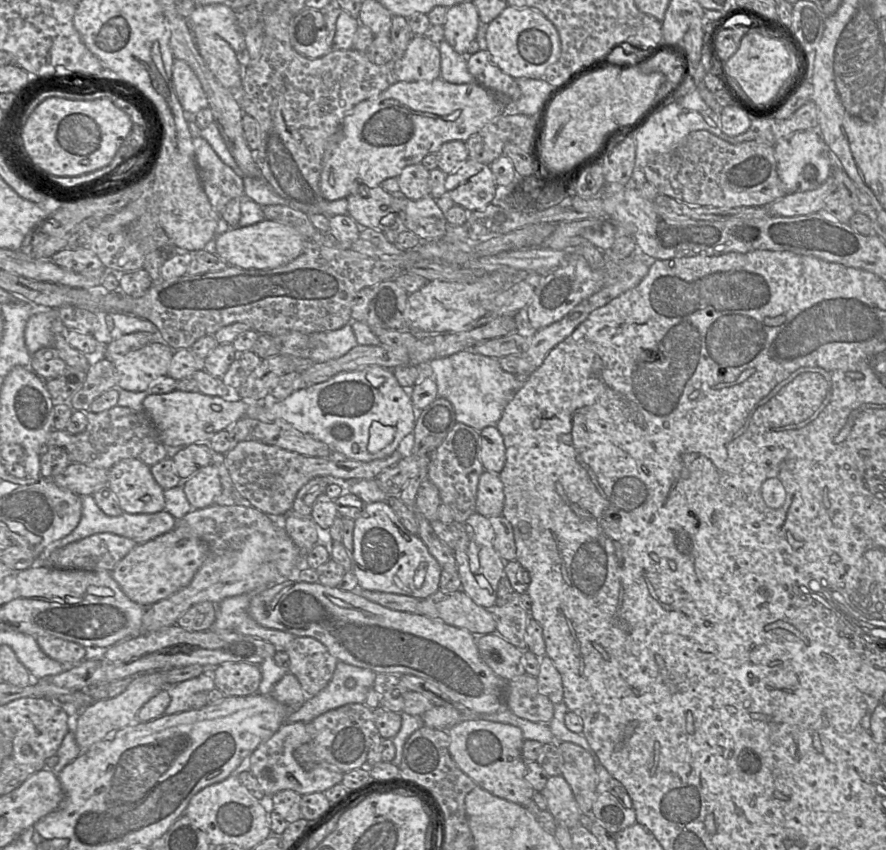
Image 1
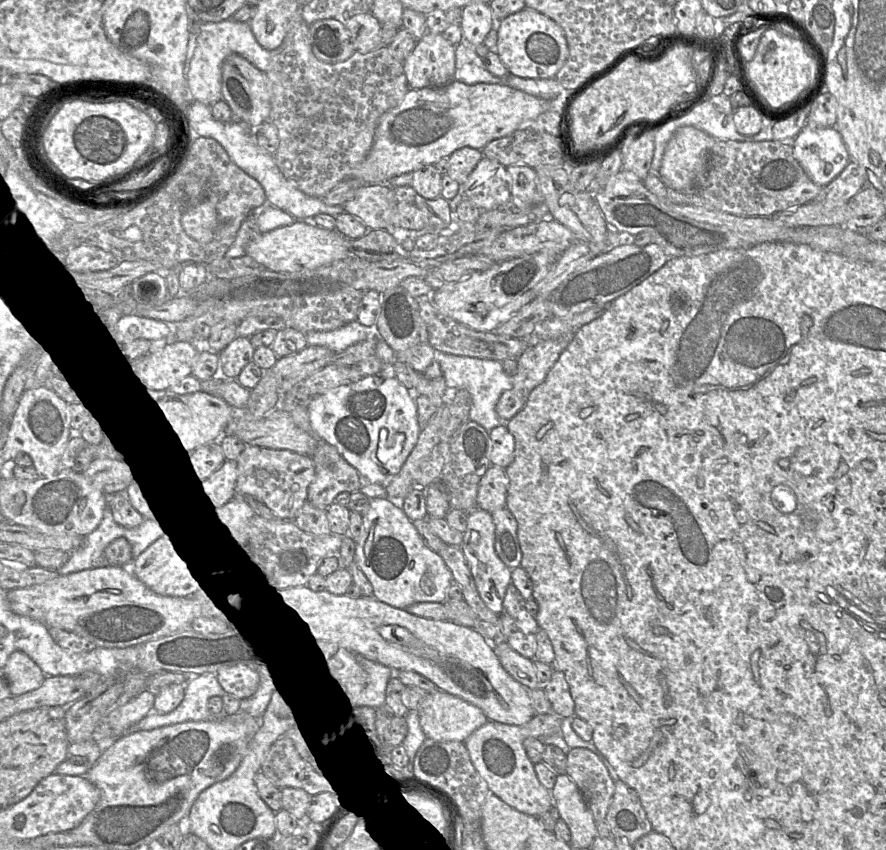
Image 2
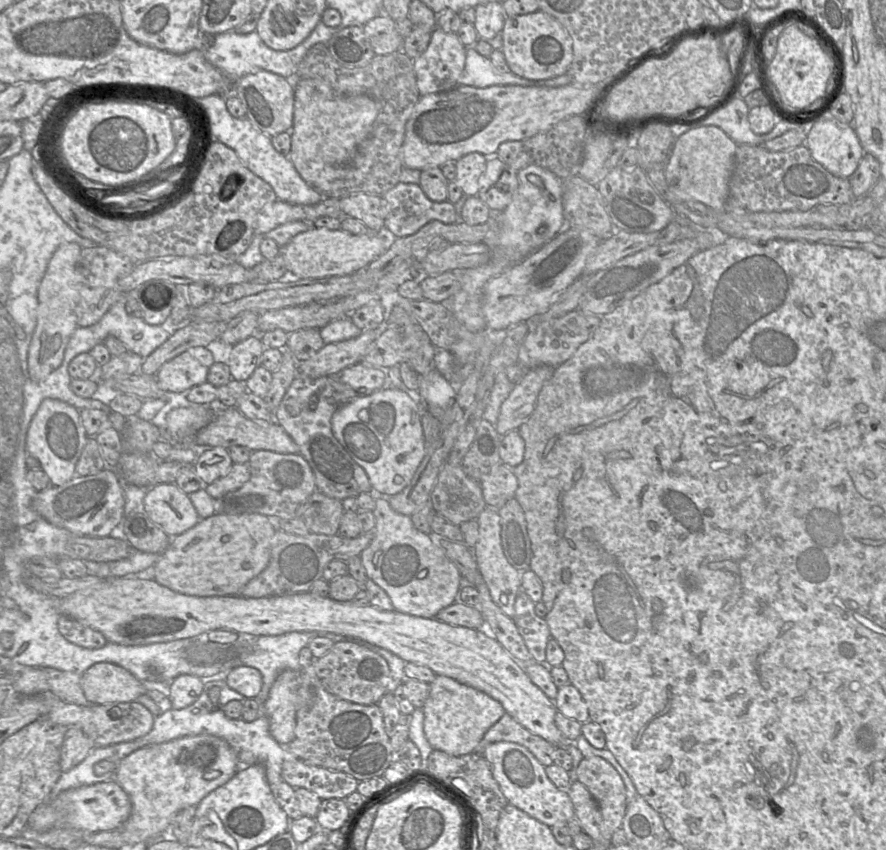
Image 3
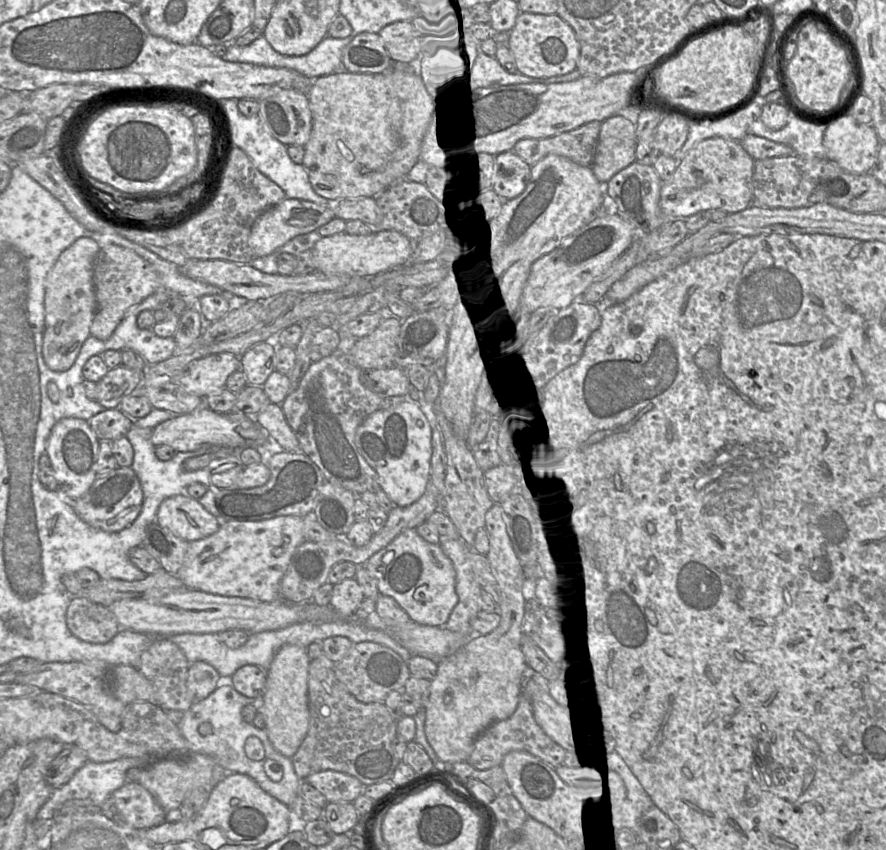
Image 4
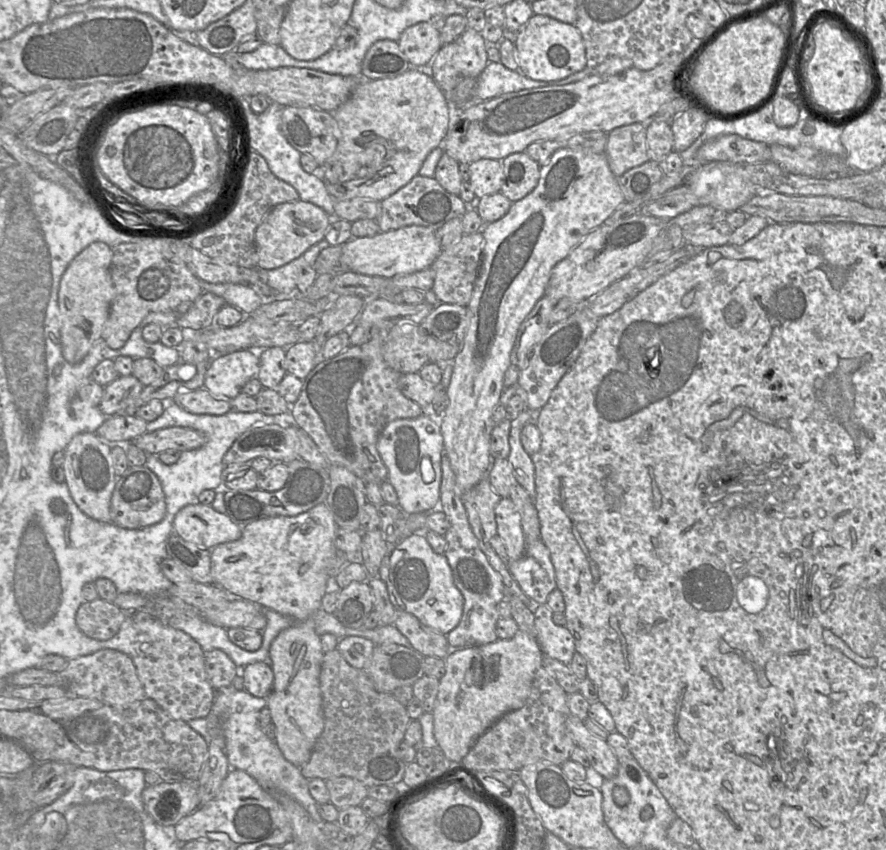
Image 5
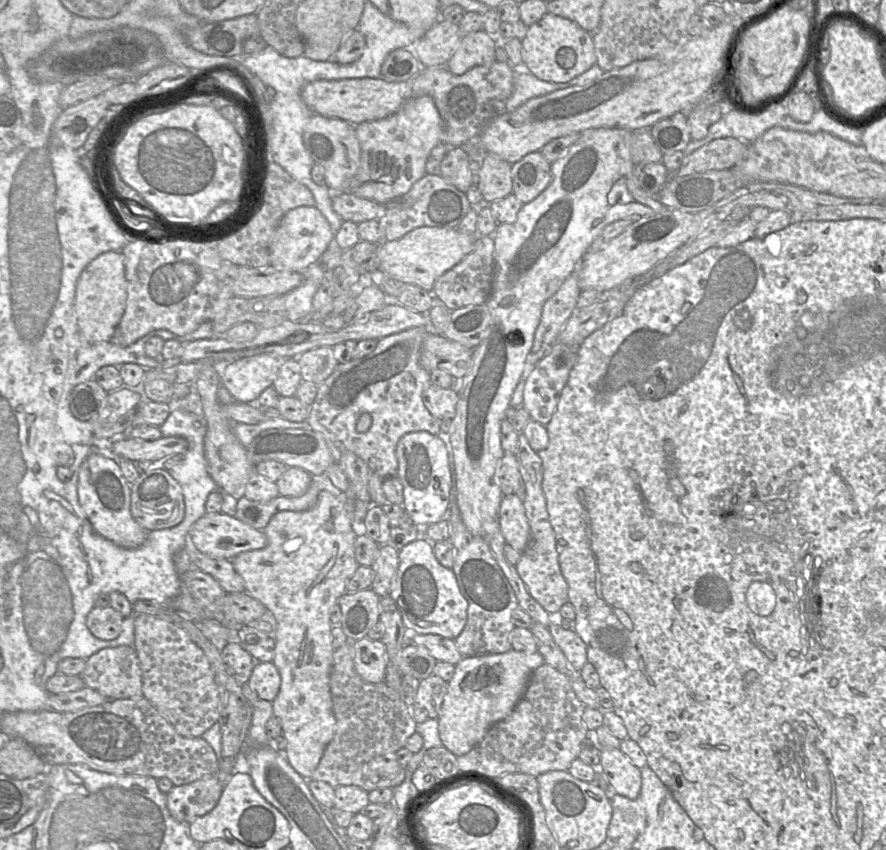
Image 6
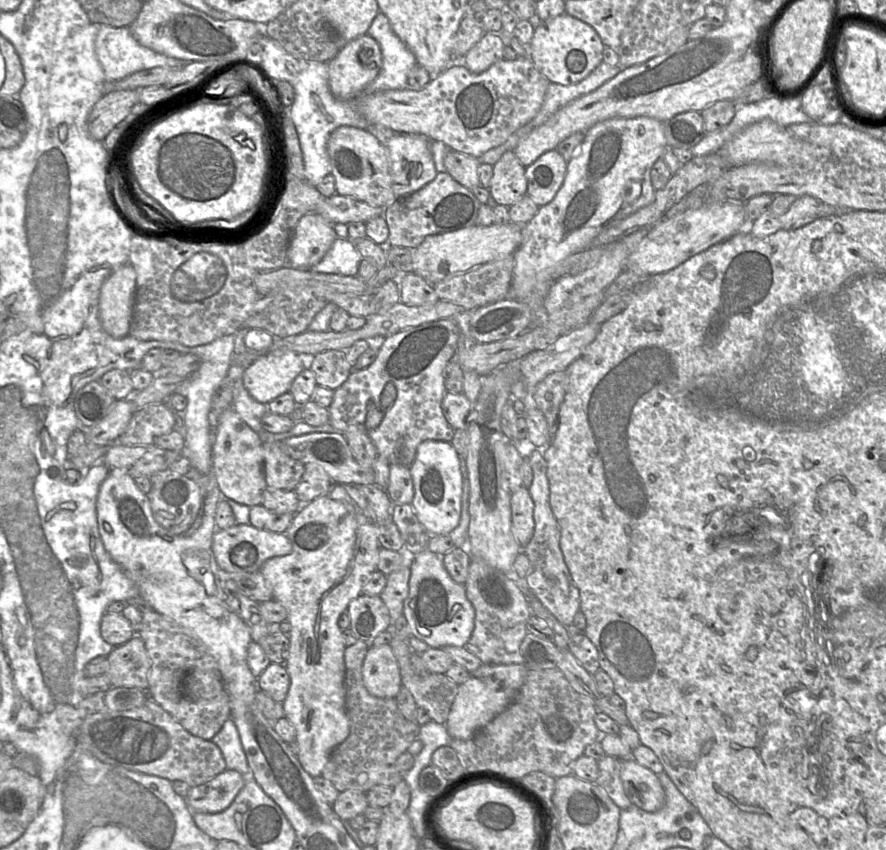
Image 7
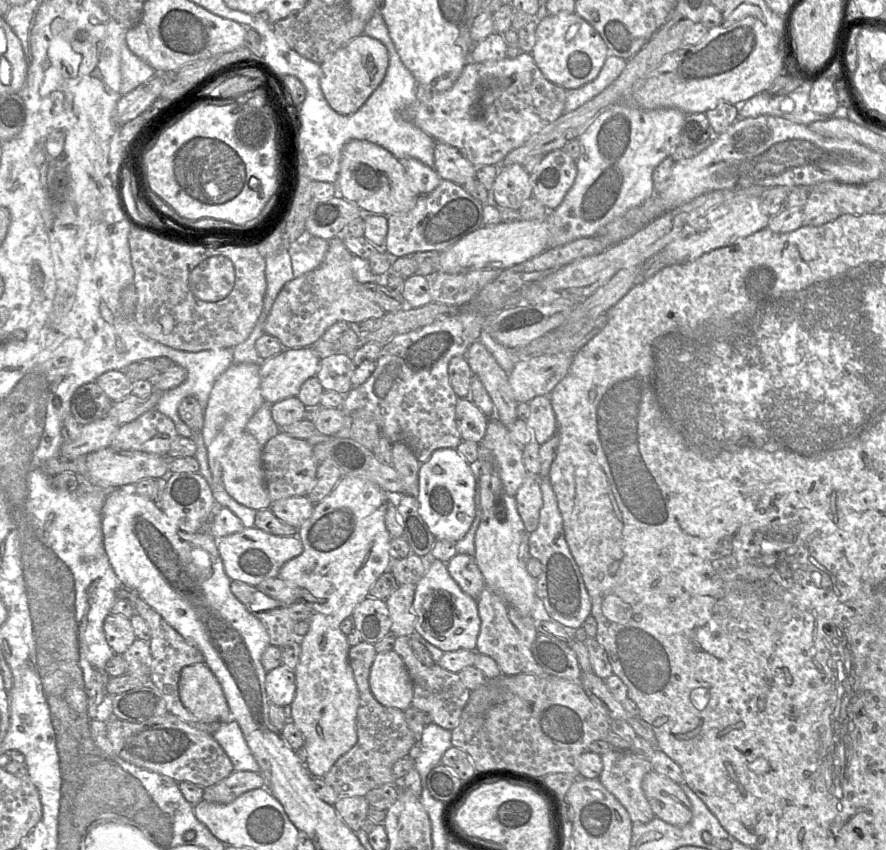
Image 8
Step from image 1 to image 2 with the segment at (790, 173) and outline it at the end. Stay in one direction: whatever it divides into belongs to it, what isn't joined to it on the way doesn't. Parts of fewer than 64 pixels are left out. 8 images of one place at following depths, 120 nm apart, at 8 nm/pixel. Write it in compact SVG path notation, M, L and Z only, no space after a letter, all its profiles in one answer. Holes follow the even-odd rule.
M806 127L793 140L794 157L808 177L824 187L851 161L835 127Z

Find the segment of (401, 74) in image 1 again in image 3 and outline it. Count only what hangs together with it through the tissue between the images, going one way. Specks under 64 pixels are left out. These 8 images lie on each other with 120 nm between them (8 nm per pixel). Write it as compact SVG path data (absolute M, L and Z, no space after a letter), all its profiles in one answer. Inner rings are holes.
M435 28L426 50L413 60L420 95L444 92L457 86L465 67L465 61L466 46L461 43L456 33Z

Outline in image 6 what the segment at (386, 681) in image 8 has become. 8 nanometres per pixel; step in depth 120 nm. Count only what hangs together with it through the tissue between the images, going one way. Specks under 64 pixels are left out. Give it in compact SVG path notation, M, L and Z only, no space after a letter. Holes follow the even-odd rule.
M365 637L353 642L354 667L358 675L369 683L385 682L390 658L381 640Z

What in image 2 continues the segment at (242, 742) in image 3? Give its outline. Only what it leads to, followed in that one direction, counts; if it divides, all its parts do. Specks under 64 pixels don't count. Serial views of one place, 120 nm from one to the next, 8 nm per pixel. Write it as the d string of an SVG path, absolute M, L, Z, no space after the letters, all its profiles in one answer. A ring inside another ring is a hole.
M204 673L191 677L185 683L182 702L172 711L151 711L140 721L130 726L127 732L148 731L186 721L211 721L222 718L214 716L208 707L212 696L223 697L227 692L219 684L215 673Z

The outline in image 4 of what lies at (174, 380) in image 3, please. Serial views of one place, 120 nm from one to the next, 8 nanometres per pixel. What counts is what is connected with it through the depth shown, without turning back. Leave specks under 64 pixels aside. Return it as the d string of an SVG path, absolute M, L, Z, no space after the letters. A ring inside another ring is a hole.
M227 352L210 354L191 362L178 384L187 392L204 398L226 388L227 377L238 369L240 356Z

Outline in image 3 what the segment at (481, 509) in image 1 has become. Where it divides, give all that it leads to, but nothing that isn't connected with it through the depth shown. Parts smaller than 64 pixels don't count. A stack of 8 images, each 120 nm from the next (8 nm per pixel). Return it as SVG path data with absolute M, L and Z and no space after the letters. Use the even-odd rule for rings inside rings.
M501 461L479 481L486 505L492 508L498 508L514 498L518 486L512 468Z

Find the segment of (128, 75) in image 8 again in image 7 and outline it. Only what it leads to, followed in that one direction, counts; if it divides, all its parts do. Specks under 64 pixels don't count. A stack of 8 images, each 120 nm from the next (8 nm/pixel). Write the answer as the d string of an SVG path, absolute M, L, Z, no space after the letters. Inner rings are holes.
M101 25L95 39L95 52L104 70L107 81L117 81L134 72L154 67L183 67L191 61L170 57L142 46L134 38L130 27Z

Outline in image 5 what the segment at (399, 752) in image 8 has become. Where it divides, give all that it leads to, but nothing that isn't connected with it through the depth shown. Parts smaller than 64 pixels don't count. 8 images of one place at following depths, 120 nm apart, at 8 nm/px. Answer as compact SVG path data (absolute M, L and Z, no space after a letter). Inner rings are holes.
M337 649L324 654L320 689L324 729L301 774L307 780L350 777L366 787L401 782L407 764L397 756L397 748L412 721L406 708L392 693L378 692L365 671L350 666Z

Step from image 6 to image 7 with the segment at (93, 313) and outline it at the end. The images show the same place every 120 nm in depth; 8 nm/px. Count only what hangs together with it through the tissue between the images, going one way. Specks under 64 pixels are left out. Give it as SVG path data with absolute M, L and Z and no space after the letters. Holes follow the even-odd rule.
M126 263L103 282L99 295L99 319L104 331L113 338L129 332L136 295L136 273Z

